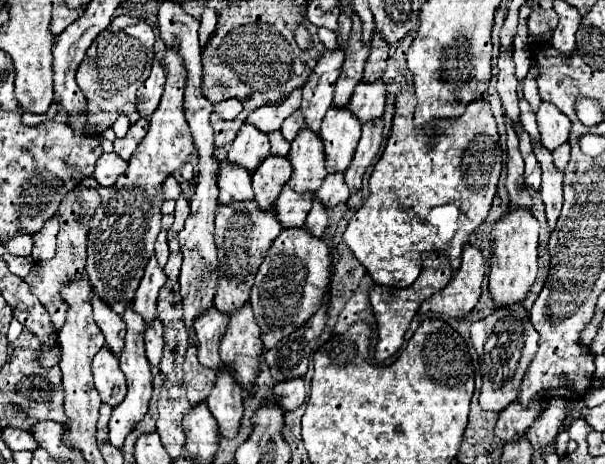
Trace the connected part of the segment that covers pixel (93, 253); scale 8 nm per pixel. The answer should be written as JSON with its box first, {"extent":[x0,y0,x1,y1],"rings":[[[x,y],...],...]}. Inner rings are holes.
{"extent":[83,47,195,315],"rings":[[[175,47],[165,51],[163,65],[167,71],[163,99],[157,111],[153,113],[145,139],[139,143],[137,151],[133,153],[133,159],[129,159],[127,171],[109,189],[101,187],[95,177],[87,177],[83,183],[85,187],[97,189],[101,195],[101,207],[97,207],[97,211],[93,213],[87,235],[85,273],[95,295],[101,297],[101,301],[109,303],[109,307],[117,315],[125,313],[125,303],[133,303],[135,291],[143,277],[145,263],[153,255],[153,245],[161,227],[161,185],[189,159],[195,149],[183,111],[185,69],[181,63],[181,55],[177,55]]]}

